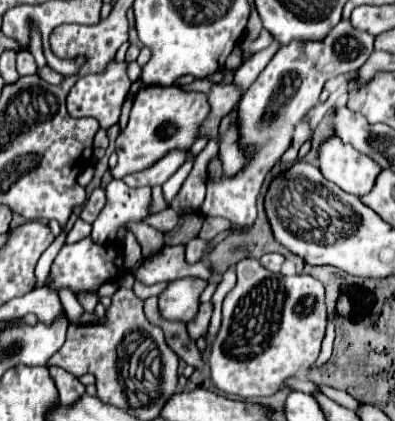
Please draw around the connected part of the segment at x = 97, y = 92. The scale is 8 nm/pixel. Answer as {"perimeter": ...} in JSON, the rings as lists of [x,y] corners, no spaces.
{"perimeter":[[[111,60],[101,74],[87,74],[75,82],[75,86],[67,94],[67,110],[73,118],[91,116],[99,122],[103,130],[109,130],[113,124],[119,122],[119,112],[129,94],[131,84],[133,82],[127,76],[127,62]]]}

